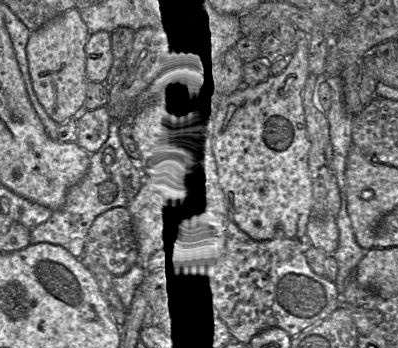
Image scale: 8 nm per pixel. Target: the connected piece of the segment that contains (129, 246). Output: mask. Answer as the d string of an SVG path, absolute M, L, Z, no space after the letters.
M117 207L100 215L93 223L80 259L85 266L100 265L112 276L126 274L140 262L139 242L133 216L126 207Z

